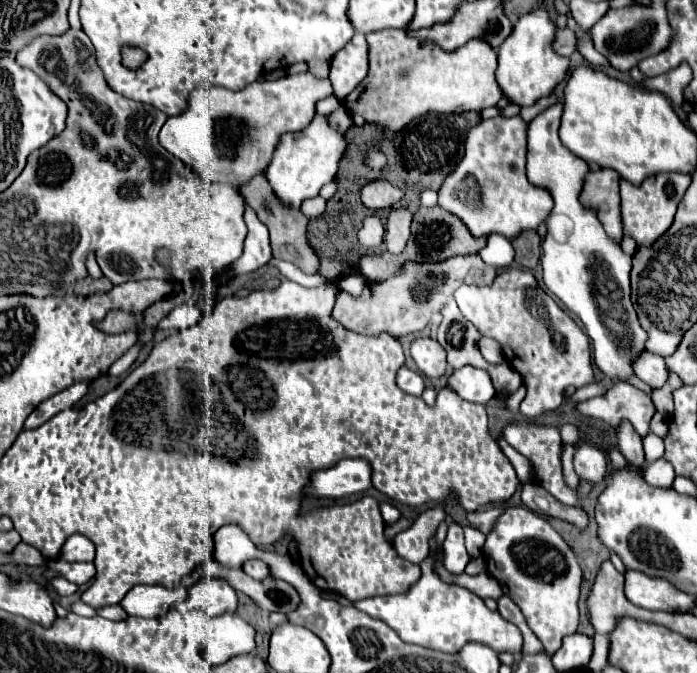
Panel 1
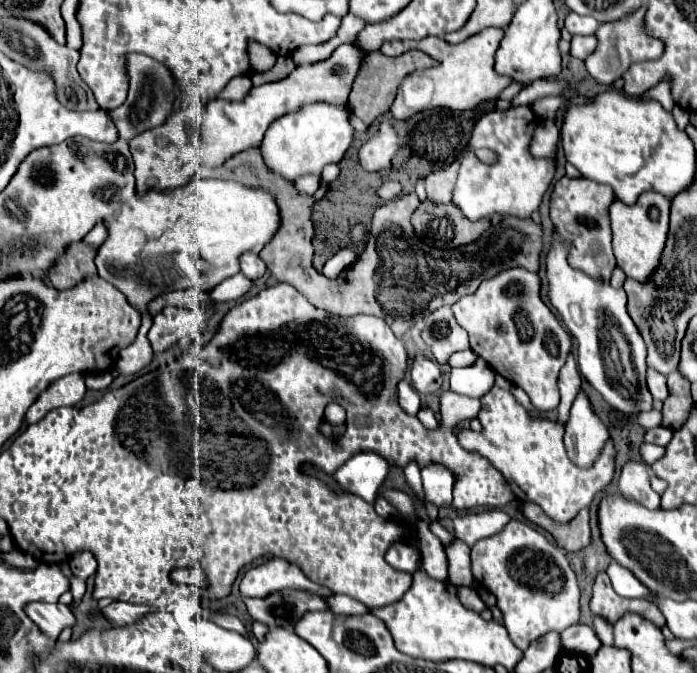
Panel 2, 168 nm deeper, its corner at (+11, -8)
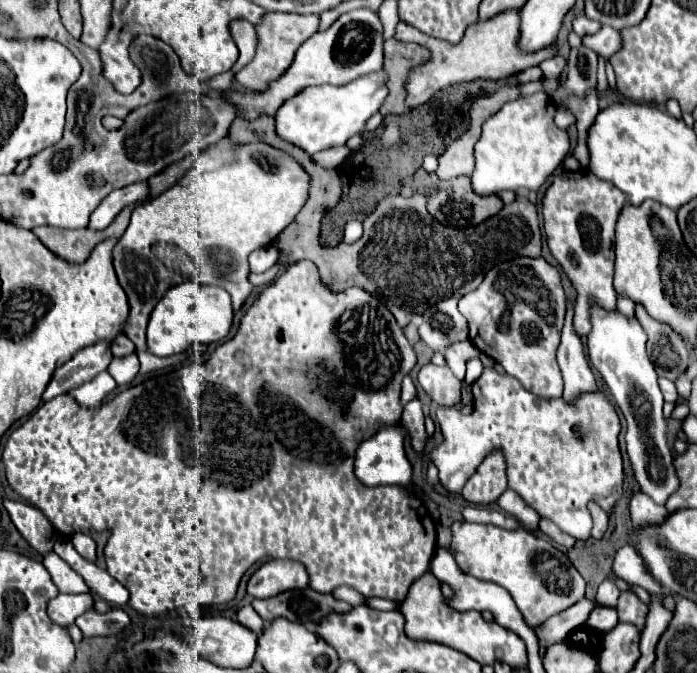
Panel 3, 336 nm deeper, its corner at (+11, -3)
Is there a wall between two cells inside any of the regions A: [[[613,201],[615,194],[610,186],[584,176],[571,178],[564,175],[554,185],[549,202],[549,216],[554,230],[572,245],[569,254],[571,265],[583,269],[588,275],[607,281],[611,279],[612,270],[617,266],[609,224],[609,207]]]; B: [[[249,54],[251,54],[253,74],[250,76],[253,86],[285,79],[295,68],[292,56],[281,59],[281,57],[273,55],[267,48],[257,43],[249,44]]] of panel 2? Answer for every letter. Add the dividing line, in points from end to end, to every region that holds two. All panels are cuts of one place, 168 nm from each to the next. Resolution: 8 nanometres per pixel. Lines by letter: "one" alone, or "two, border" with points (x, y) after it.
A: one
B: two, border (277, 56), (275, 62), (268, 69), (253, 72)

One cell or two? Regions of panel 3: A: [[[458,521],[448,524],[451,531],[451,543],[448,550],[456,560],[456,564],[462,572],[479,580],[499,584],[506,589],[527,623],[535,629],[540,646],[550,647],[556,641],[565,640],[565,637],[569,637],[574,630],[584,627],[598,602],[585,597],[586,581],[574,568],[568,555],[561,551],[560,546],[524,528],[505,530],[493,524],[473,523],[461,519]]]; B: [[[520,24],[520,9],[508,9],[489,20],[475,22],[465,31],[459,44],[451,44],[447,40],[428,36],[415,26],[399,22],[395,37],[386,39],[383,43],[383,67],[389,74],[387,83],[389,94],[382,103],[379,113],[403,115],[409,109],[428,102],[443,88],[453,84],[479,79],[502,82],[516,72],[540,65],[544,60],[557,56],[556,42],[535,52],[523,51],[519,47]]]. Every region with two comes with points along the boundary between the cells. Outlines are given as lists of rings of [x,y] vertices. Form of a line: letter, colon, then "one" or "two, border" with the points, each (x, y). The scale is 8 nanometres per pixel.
A: two, border (584, 597), (567, 608), (557, 611), (535, 629)
B: two, border (394, 38), (416, 42), (430, 54), (423, 64), (407, 75), (404, 103), (409, 108)

